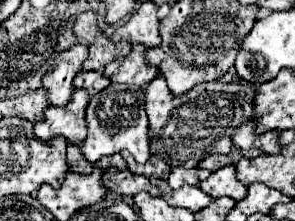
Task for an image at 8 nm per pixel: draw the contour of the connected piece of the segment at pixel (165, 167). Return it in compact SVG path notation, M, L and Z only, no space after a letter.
M123 150L121 156L125 158L127 168L129 168L133 174L141 174L141 176L147 176L147 178L149 178L149 176L155 176L155 178L161 178L161 180L167 180L167 176L169 176L171 166L169 166L165 160L161 160L159 156L151 156L145 164L137 164L127 150Z

